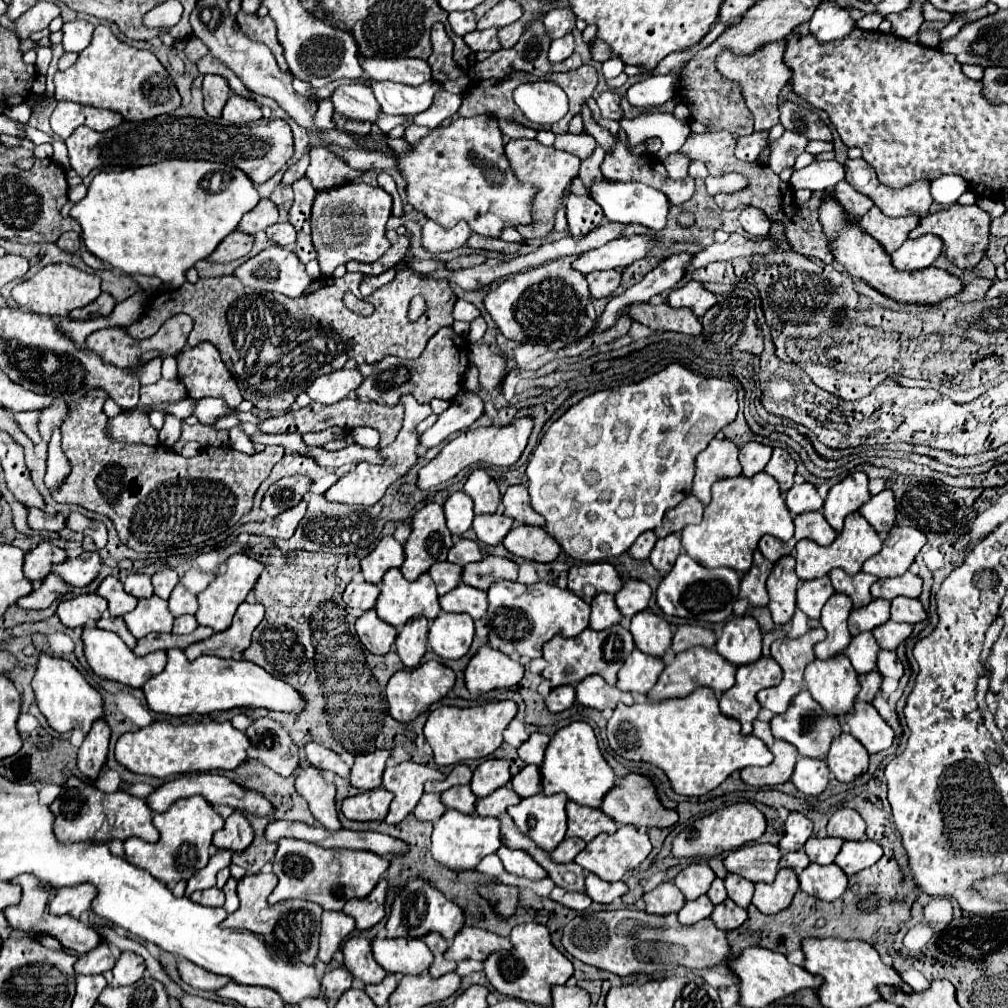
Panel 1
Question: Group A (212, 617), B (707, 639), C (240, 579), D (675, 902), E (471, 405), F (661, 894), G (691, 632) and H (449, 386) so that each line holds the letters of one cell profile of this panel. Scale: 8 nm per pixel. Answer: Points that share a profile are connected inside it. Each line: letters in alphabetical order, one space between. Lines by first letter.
A C
B G
D F
E
H

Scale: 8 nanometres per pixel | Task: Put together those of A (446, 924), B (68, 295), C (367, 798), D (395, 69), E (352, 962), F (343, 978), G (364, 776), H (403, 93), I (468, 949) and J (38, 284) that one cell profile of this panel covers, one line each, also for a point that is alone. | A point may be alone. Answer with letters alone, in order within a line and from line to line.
A
B J
C
D
E
F
G
H
I

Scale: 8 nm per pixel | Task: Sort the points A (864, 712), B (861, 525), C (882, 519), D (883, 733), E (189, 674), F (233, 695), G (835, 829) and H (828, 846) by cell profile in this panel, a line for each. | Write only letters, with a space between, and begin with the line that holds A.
A D
B
C
E F
G
H

